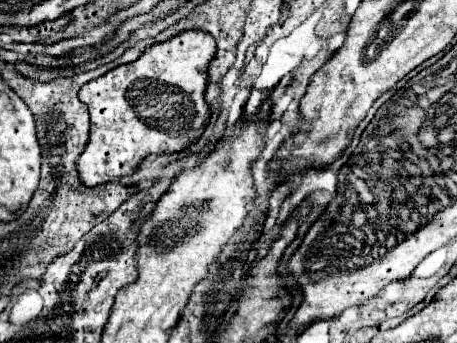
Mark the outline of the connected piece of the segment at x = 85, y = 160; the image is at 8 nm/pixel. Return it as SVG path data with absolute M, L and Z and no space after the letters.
M184 30L170 40L148 46L138 60L116 66L104 76L84 84L78 92L78 98L90 110L90 138L76 162L80 182L86 186L98 186L112 178L128 176L136 170L142 158L162 152L182 152L186 146L196 142L204 130L206 120L210 118L210 108L204 102L204 88L208 82L206 66L214 52L216 42L208 32Z

